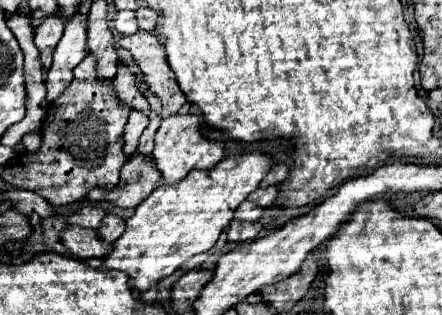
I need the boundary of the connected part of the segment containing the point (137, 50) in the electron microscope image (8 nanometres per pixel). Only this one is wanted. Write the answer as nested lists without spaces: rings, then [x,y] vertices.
[[[137,31],[135,35],[121,37],[119,47],[131,51],[135,63],[145,75],[145,85],[153,95],[157,95],[169,115],[177,115],[177,111],[185,103],[185,95],[181,93],[175,73],[167,65],[165,51],[157,35],[147,31]]]

